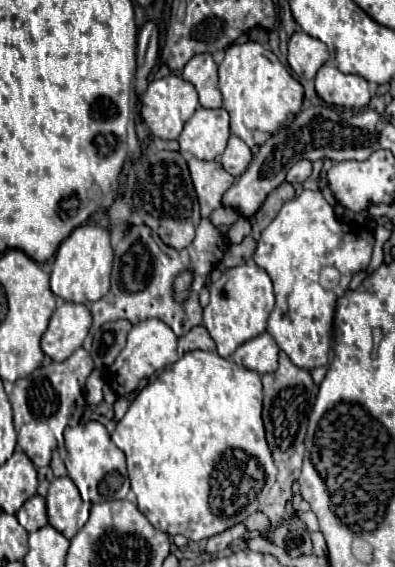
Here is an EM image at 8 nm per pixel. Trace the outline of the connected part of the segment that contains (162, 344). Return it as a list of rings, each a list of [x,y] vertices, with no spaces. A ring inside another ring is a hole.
[[[145,319],[137,325],[127,335],[127,345],[115,359],[115,373],[109,377],[109,385],[119,393],[125,395],[133,389],[139,387],[139,381],[143,377],[151,377],[155,371],[171,365],[177,361],[177,335],[163,323],[161,319]]]

